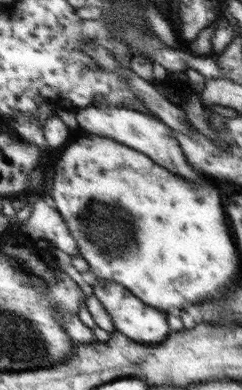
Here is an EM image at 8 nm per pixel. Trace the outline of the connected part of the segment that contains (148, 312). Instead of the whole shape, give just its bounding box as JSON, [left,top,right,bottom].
[90,278,172,344]

